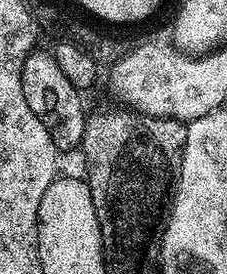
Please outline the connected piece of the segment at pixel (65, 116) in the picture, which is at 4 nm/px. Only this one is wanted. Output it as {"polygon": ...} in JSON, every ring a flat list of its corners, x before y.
{"polygon":[[43,47,37,48,28,56,22,67,22,95,26,103,30,103,30,111,42,119,42,127,50,131,50,139,54,139,54,147,61,154,68,153,71,149,79,150,84,144,84,123,86,108,81,90,66,79,62,67,58,67,55,52,48,53]]}

